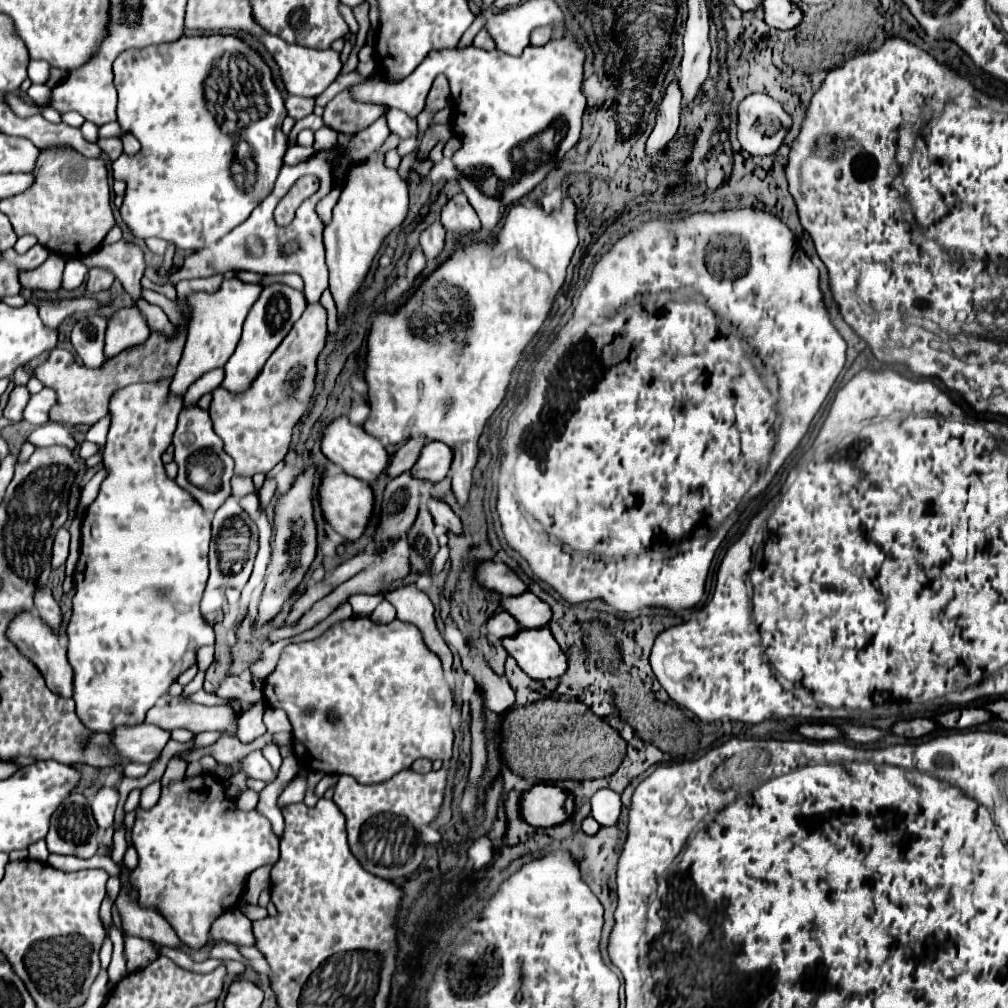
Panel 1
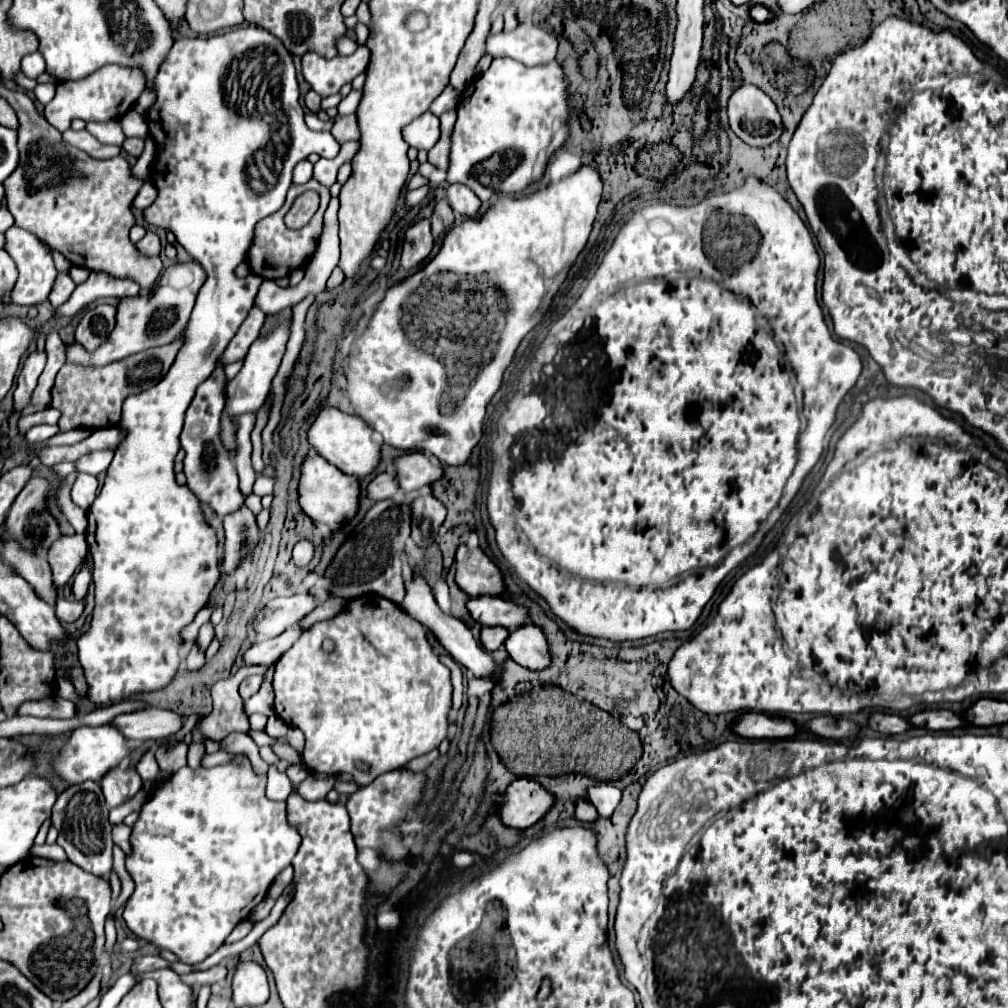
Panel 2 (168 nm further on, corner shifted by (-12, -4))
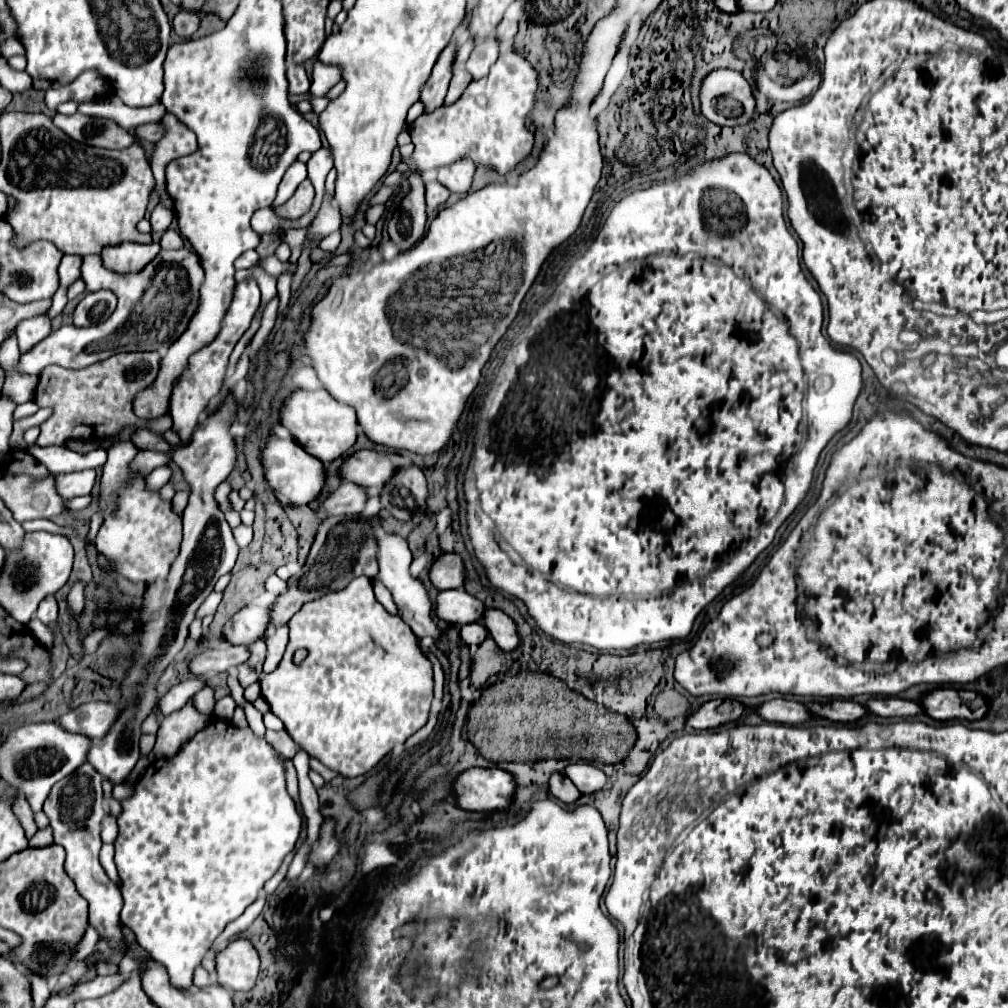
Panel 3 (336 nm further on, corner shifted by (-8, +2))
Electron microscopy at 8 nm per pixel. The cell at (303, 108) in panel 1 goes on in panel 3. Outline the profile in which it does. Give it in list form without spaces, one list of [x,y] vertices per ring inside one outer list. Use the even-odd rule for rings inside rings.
[[[290,64],[288,66],[288,84],[290,84],[290,94],[304,94],[310,90],[310,78],[300,64]]]

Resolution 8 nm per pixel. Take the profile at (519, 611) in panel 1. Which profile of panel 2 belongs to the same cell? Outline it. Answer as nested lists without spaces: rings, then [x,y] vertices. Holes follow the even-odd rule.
[[[476,596],[466,604],[474,622],[482,626],[502,626],[506,630],[516,630],[518,626],[530,622],[526,608],[518,606],[500,596]]]

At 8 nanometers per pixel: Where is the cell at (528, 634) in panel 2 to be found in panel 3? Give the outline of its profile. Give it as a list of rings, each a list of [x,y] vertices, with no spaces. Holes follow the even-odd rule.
[[[492,608],[486,610],[486,628],[490,636],[496,640],[496,644],[506,652],[518,650],[522,646],[514,620],[502,610],[492,610]]]

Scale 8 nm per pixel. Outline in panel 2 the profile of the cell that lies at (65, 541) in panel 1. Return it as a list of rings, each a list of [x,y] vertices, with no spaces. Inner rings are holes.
[[[76,534],[76,536],[60,536],[48,552],[48,564],[54,576],[54,586],[60,588],[64,586],[74,572],[78,570],[78,566],[84,562],[86,558],[86,540],[84,536]]]

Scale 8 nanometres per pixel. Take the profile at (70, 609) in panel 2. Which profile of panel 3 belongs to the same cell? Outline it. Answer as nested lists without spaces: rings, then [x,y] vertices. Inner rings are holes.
[[[48,596],[40,602],[36,616],[44,622],[44,624],[52,624],[58,620],[58,602],[54,596]]]

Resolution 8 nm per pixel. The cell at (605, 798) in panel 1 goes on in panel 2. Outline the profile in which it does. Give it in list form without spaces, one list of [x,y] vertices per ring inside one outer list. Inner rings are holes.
[[[602,782],[602,784],[590,786],[586,796],[592,802],[592,806],[598,810],[598,814],[608,818],[608,816],[612,816],[614,808],[618,806],[618,802],[622,798],[622,792],[616,786],[612,786],[608,782]]]

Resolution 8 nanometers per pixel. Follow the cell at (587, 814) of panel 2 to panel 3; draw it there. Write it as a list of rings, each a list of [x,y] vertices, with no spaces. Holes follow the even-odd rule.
[[[552,774],[550,778],[550,792],[564,804],[574,804],[580,798],[578,788],[572,784],[570,778],[564,774]]]

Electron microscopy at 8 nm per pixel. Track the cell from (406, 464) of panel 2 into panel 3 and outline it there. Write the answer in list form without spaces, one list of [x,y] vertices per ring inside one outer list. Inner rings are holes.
[[[360,450],[344,460],[342,476],[360,486],[384,486],[398,472],[398,464],[380,456],[376,450]]]

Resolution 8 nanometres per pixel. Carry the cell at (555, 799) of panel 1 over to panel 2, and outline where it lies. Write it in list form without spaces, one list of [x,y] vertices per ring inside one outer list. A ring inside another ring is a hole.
[[[518,778],[502,792],[498,816],[510,828],[528,828],[550,810],[552,802],[552,794],[538,782],[530,778]]]

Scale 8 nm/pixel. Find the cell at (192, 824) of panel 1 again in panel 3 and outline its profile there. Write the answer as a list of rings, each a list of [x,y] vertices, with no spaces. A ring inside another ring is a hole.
[[[216,720],[212,726],[206,726],[190,742],[186,742],[178,754],[174,754],[172,758],[166,758],[166,760],[158,760],[146,768],[146,772],[142,774],[142,778],[136,784],[134,796],[122,802],[122,816],[118,818],[118,826],[120,826],[120,834],[114,842],[114,846],[116,846],[114,862],[116,862],[118,874],[122,878],[120,892],[124,896],[124,908],[122,908],[120,920],[130,930],[134,930],[138,944],[142,948],[146,948],[156,962],[166,966],[172,986],[178,990],[188,990],[194,986],[194,970],[202,964],[202,958],[210,950],[216,936],[226,928],[228,922],[236,920],[246,910],[246,906],[258,898],[264,882],[274,876],[274,872],[278,870],[284,856],[294,850],[294,844],[300,834],[300,816],[296,812],[294,800],[286,792],[284,768],[282,768],[280,758],[274,754],[272,746],[266,740],[258,740],[250,728],[240,730],[236,726],[228,726],[228,724]]]

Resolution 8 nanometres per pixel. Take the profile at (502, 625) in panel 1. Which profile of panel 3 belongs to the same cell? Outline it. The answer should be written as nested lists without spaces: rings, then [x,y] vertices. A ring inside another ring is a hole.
[[[474,622],[474,624],[466,624],[466,626],[462,626],[460,636],[462,636],[462,642],[466,642],[468,646],[480,646],[480,644],[486,640],[488,630],[486,630],[484,626],[480,626],[480,624]]]

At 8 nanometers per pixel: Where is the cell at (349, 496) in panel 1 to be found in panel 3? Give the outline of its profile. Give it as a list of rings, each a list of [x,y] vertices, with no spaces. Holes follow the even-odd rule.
[[[270,436],[262,452],[262,462],[266,470],[266,480],[270,482],[270,486],[296,506],[306,506],[314,502],[322,494],[322,488],[326,486],[324,464],[312,454],[308,454],[300,444],[296,444],[296,440],[280,440],[278,436]]]

